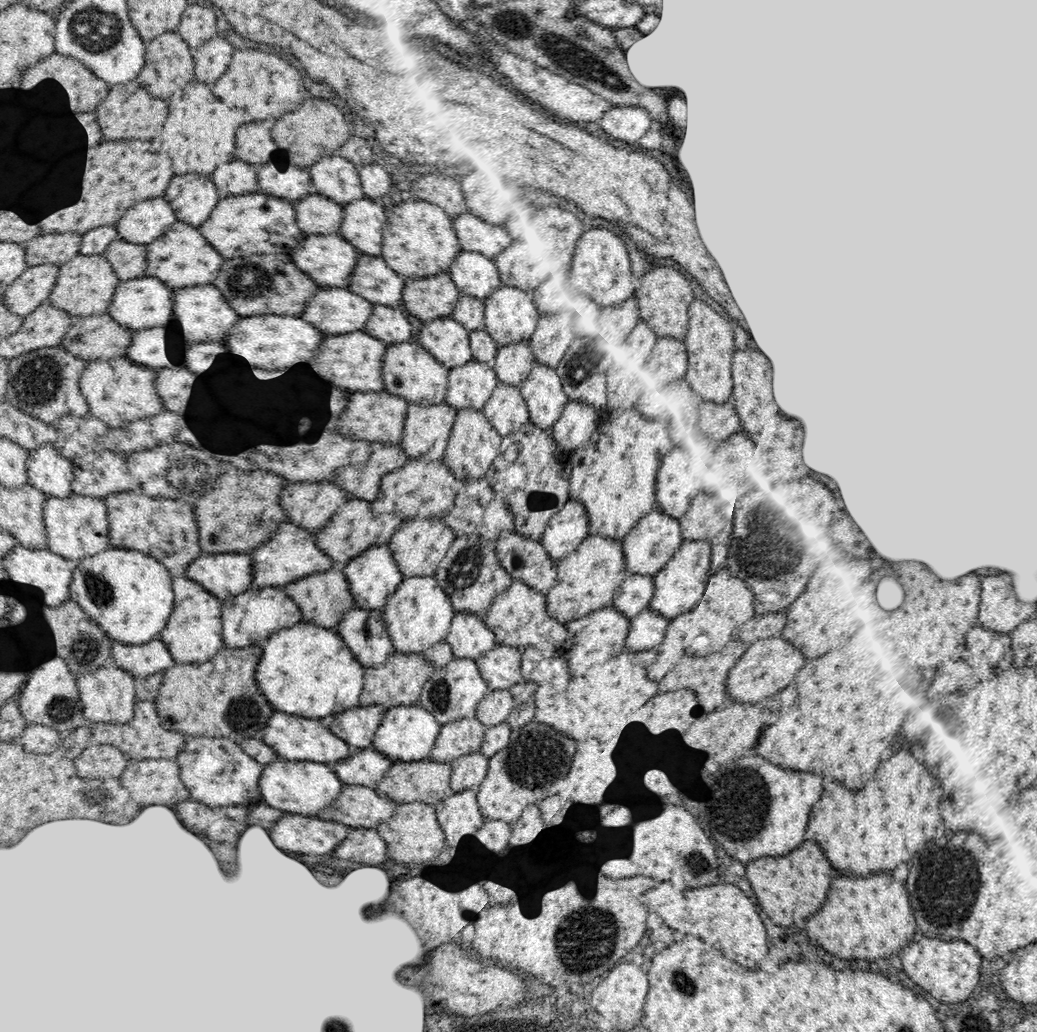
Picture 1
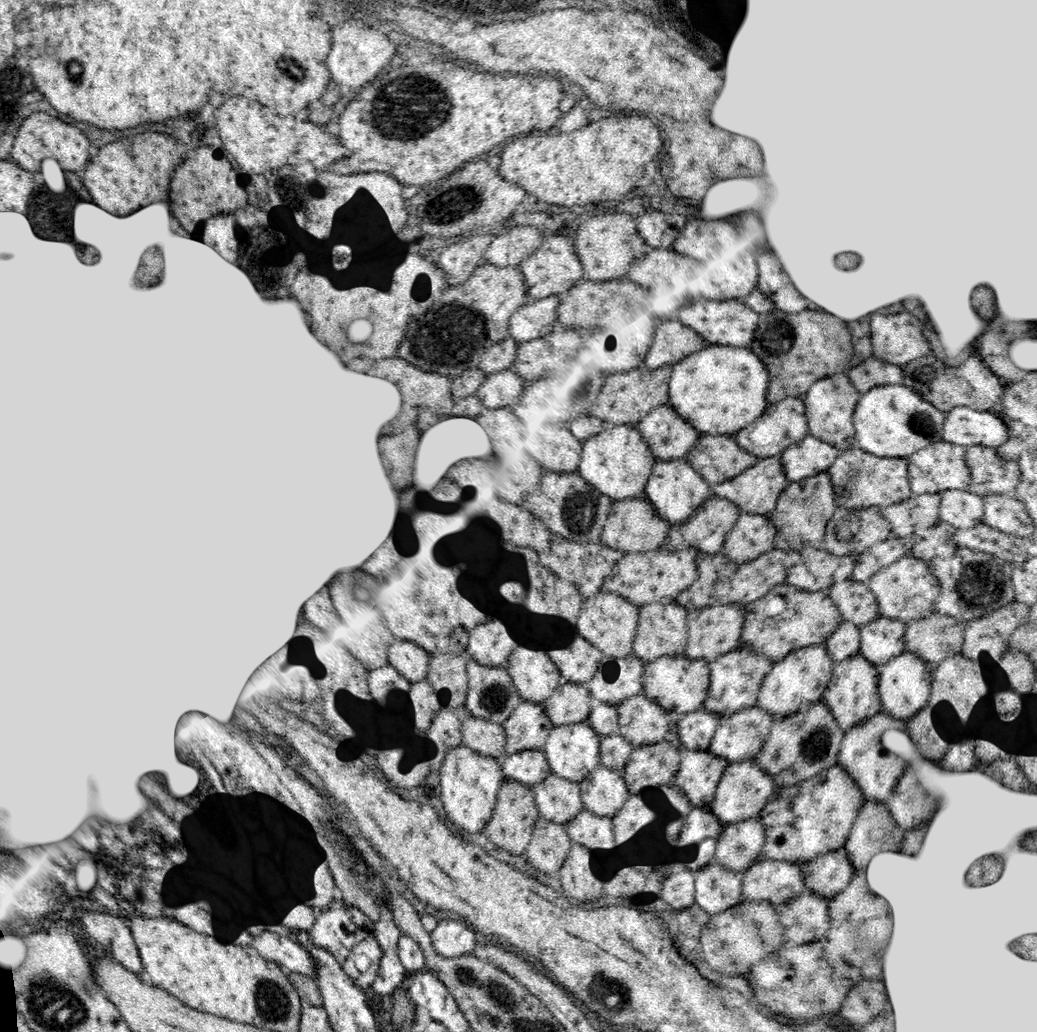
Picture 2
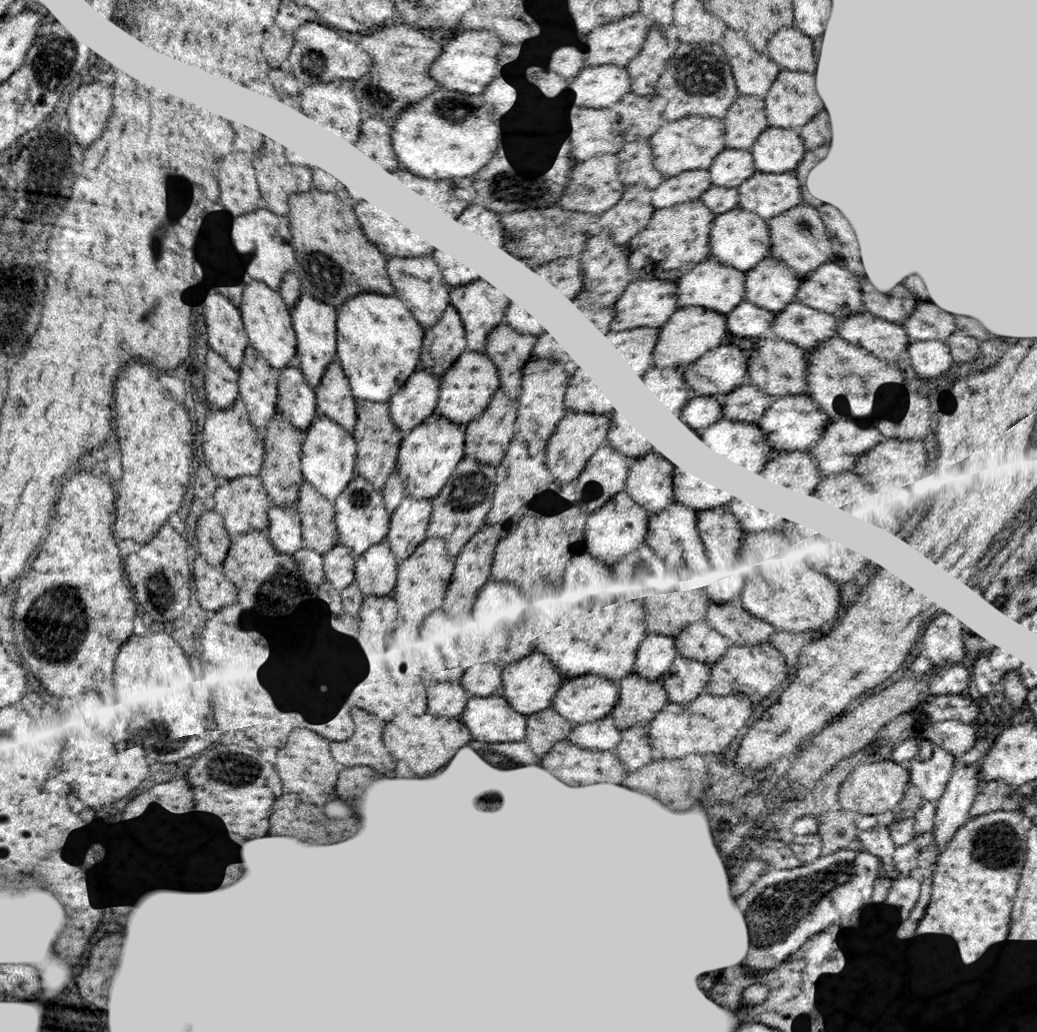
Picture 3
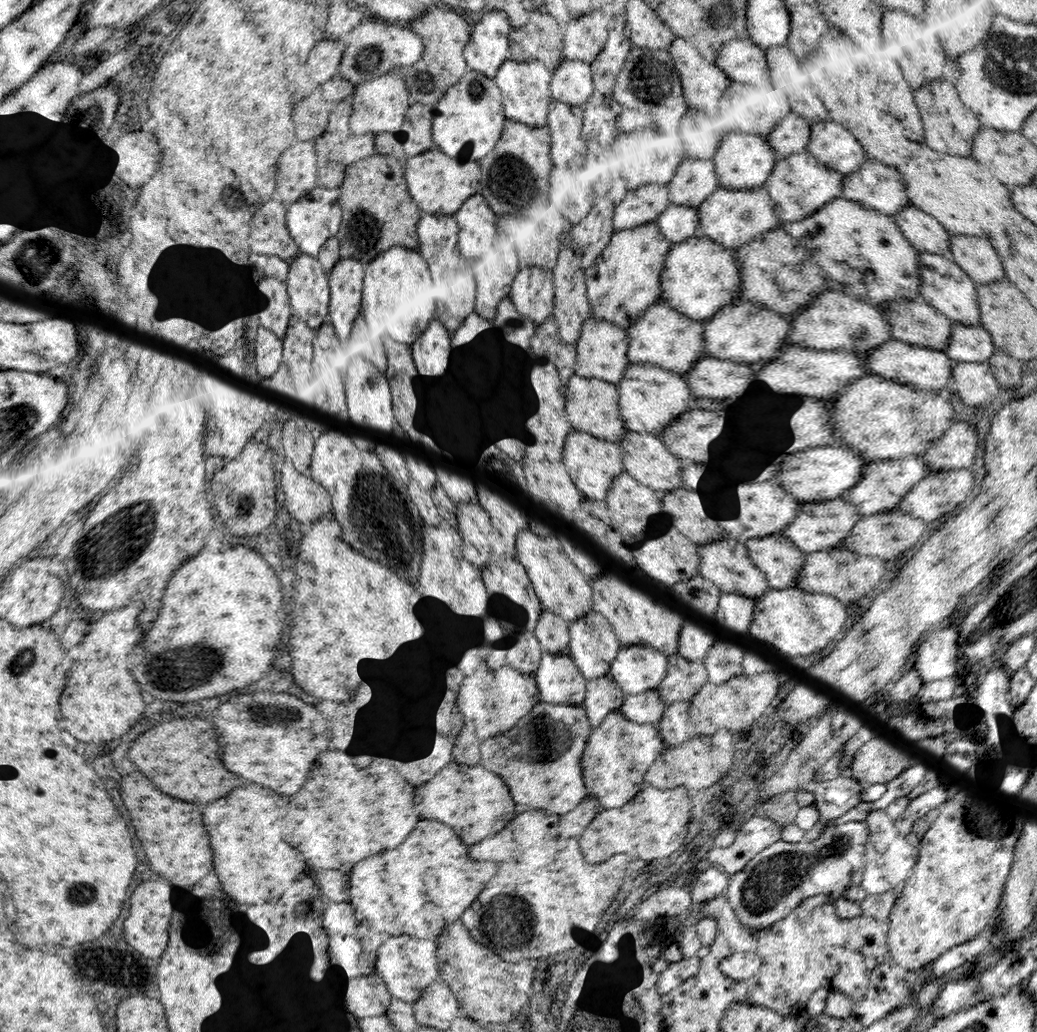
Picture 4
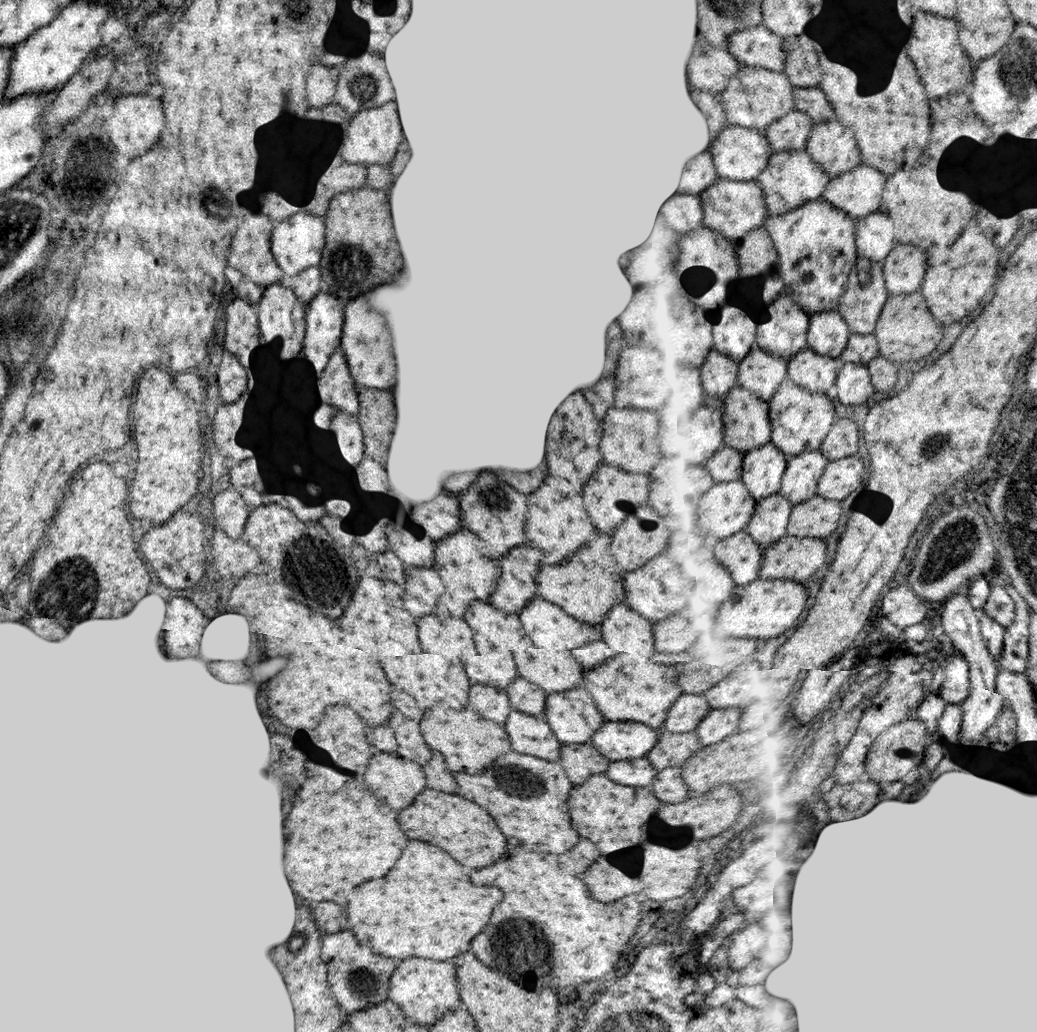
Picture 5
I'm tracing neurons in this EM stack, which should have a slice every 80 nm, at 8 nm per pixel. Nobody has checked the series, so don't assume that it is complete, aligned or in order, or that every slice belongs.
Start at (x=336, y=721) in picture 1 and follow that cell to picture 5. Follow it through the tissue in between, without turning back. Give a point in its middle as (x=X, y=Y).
(x=336, y=387)

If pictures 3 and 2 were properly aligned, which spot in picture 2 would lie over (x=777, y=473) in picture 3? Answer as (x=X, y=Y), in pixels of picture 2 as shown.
(x=559, y=797)

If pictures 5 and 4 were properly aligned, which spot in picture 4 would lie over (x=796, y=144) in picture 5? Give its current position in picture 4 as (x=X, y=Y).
(x=803, y=149)

